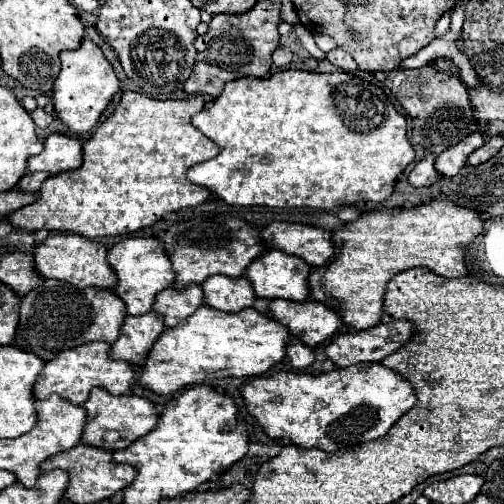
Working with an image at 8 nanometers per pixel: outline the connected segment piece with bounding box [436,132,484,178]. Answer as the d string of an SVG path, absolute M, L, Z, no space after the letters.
M474 132L470 134L466 140L462 140L460 144L456 146L450 146L446 152L442 152L438 158L436 158L436 170L446 176L446 178L452 178L460 172L460 168L466 164L466 158L478 150L480 146L484 144L484 136L480 132Z

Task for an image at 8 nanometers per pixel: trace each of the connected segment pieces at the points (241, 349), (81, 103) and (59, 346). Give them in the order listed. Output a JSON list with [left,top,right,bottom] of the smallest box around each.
[[138,306,290,396],[52,38,120,134],[12,280,126,360]]

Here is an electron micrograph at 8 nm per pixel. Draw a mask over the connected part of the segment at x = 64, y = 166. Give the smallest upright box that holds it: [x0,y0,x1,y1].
[28,134,82,174]

